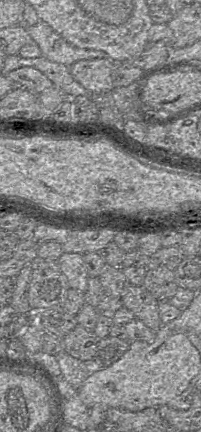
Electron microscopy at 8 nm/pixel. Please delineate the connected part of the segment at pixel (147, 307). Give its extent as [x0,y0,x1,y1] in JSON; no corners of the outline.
[120,285,160,332]

